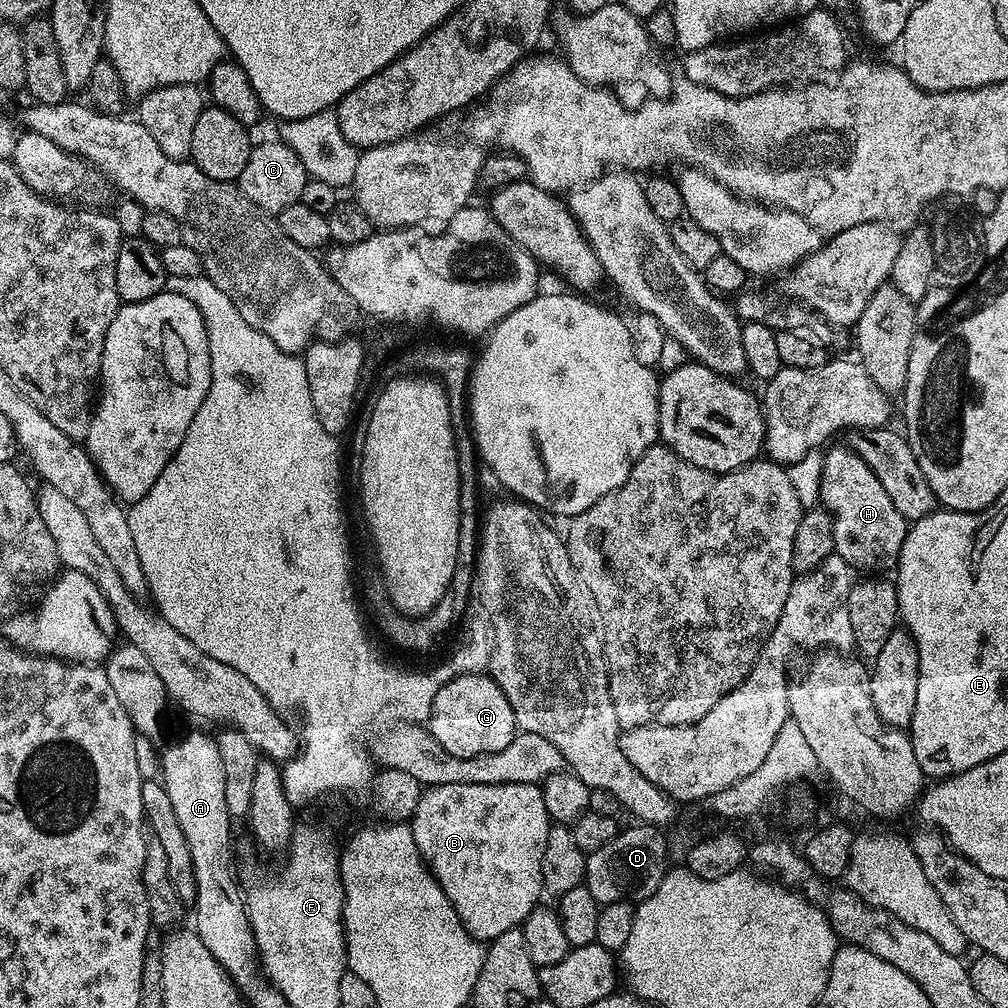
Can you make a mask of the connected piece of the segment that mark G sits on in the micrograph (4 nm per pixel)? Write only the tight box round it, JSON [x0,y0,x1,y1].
[426,672,518,758]

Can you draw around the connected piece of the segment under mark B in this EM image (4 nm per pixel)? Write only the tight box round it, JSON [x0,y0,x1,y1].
[410,784,550,942]

